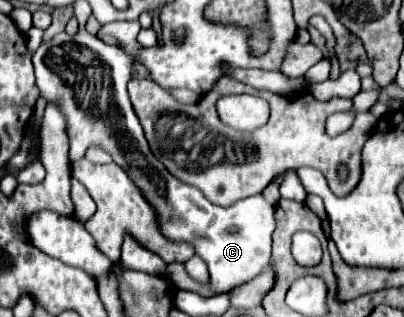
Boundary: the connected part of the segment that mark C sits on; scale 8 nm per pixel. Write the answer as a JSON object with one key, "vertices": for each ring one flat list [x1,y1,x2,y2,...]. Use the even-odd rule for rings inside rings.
{"vertices":[[83,25,77,37,59,33,51,41,41,43,41,47,33,53,33,67,41,95,47,101,55,99,57,103,63,103,63,111,67,111,71,135,69,159,79,161,89,145,101,145,109,151,113,161,127,171,147,201,155,207,163,235,175,241,193,243,197,255,207,261,211,273,208,283,195,281,187,271,166,271,174,286,179,290,193,291,201,297,233,291,235,287,255,279,271,263,271,233,276,228,275,207,269,205,263,195,255,195,225,209,205,199,197,187,173,177,151,153,139,119,131,107,127,95,131,63,131,57,123,49,105,45,97,37,91,37]]}

